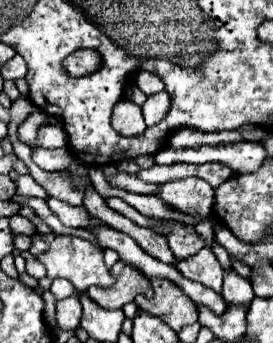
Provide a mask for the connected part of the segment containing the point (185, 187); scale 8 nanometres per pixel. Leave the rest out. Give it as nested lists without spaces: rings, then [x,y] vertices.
[[[189,176],[181,180],[169,180],[159,186],[155,196],[177,212],[201,216],[201,222],[205,222],[211,216],[213,188],[203,178]]]

